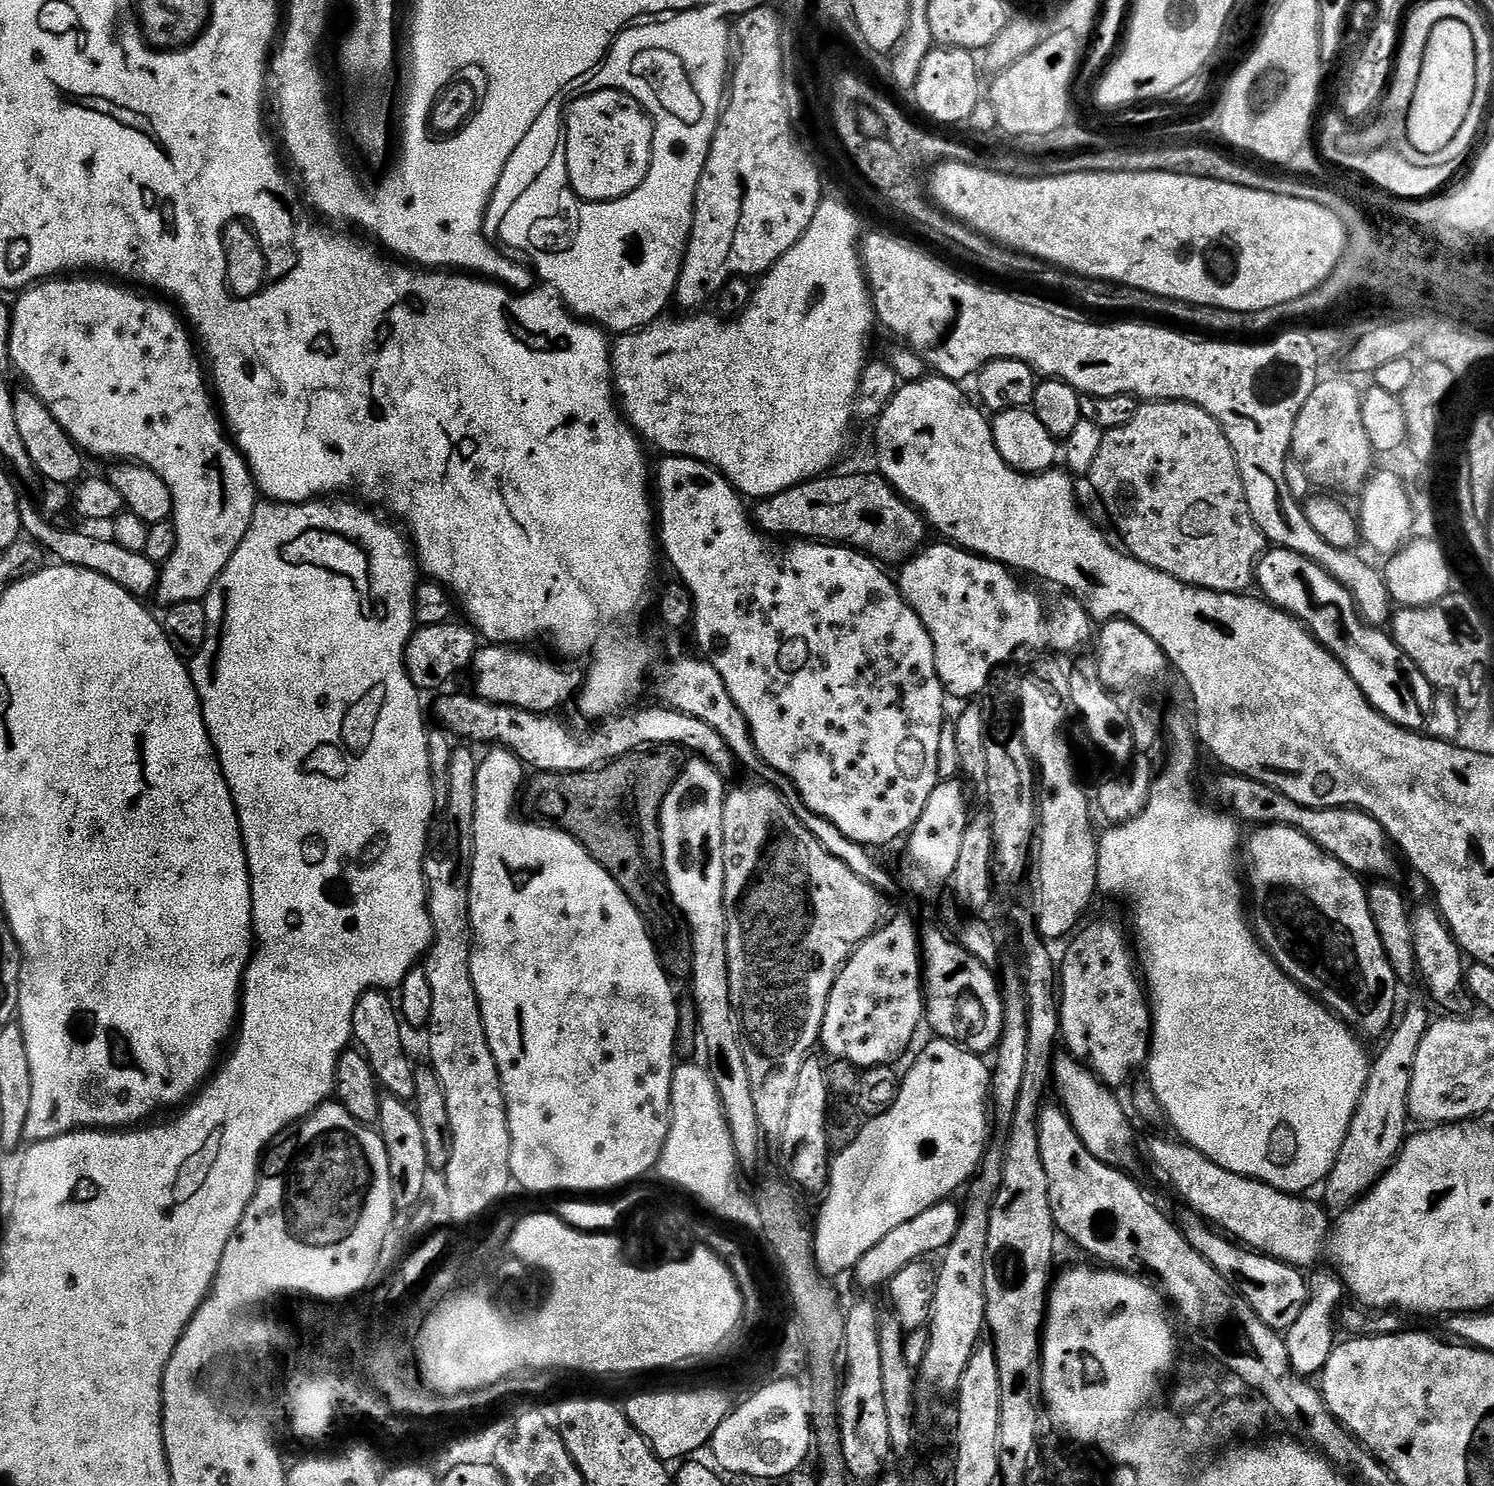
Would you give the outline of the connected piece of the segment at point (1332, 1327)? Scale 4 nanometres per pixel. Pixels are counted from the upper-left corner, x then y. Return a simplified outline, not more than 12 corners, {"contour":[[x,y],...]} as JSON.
{"contour":[[1313,1271],[1308,1304],[1286,1333],[1292,1370],[1323,1373],[1338,1343],[1346,1285]]}

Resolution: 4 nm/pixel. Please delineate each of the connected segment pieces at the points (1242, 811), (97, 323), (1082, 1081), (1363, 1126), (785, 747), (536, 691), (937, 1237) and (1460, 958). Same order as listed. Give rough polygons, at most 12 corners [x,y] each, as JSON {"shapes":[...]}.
{"shapes":[[[1220,775],[1217,805],[1251,826],[1302,830],[1361,878],[1392,878],[1397,853],[1368,812],[1307,808]],[[49,278],[9,354],[89,457],[172,495],[154,596],[203,601],[258,503],[167,299]],[[1067,1052],[1064,1112],[1090,1154],[1131,1169],[1136,1132],[1117,1093]],[[1432,1016],[1397,1021],[1322,1185],[1343,1213],[1410,1135],[1414,1060]],[[718,468],[658,544],[761,758],[865,846],[939,776],[932,636],[871,555]],[[488,644],[473,657],[475,695],[552,714],[582,676],[528,650]],[[952,1200],[886,1234],[856,1264],[868,1288],[924,1255],[945,1251],[960,1228]],[[1440,909],[1411,913],[1419,975],[1445,1013],[1466,1016],[1466,957]]]}

